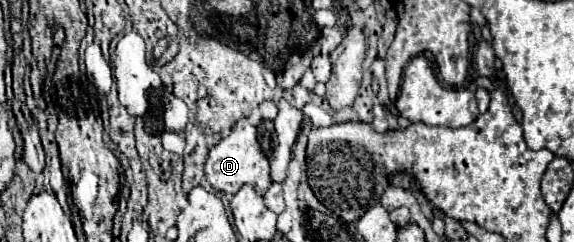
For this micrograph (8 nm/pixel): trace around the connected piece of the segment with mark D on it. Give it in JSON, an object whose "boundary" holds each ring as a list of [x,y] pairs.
{"boundary":[[[240,119],[234,125],[234,131],[208,151],[204,169],[206,169],[208,183],[220,193],[234,195],[234,193],[238,193],[238,189],[242,185],[252,185],[258,195],[264,195],[268,191],[268,187],[272,185],[268,159],[260,147],[260,141],[258,141],[258,129],[254,125],[250,125],[248,119]]]}

